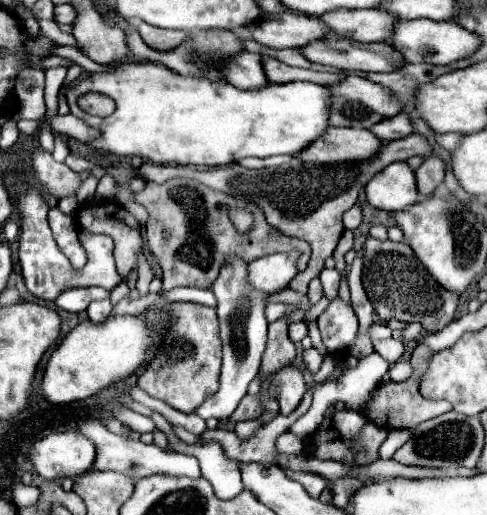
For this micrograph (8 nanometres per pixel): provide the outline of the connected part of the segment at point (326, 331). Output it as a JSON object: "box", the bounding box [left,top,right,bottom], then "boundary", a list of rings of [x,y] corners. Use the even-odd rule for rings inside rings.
{"box":[318,298,358,350],"boundary":[[[336,298],[320,316],[318,328],[326,346],[342,346],[340,350],[348,350],[358,334],[358,318],[346,302]]]}

